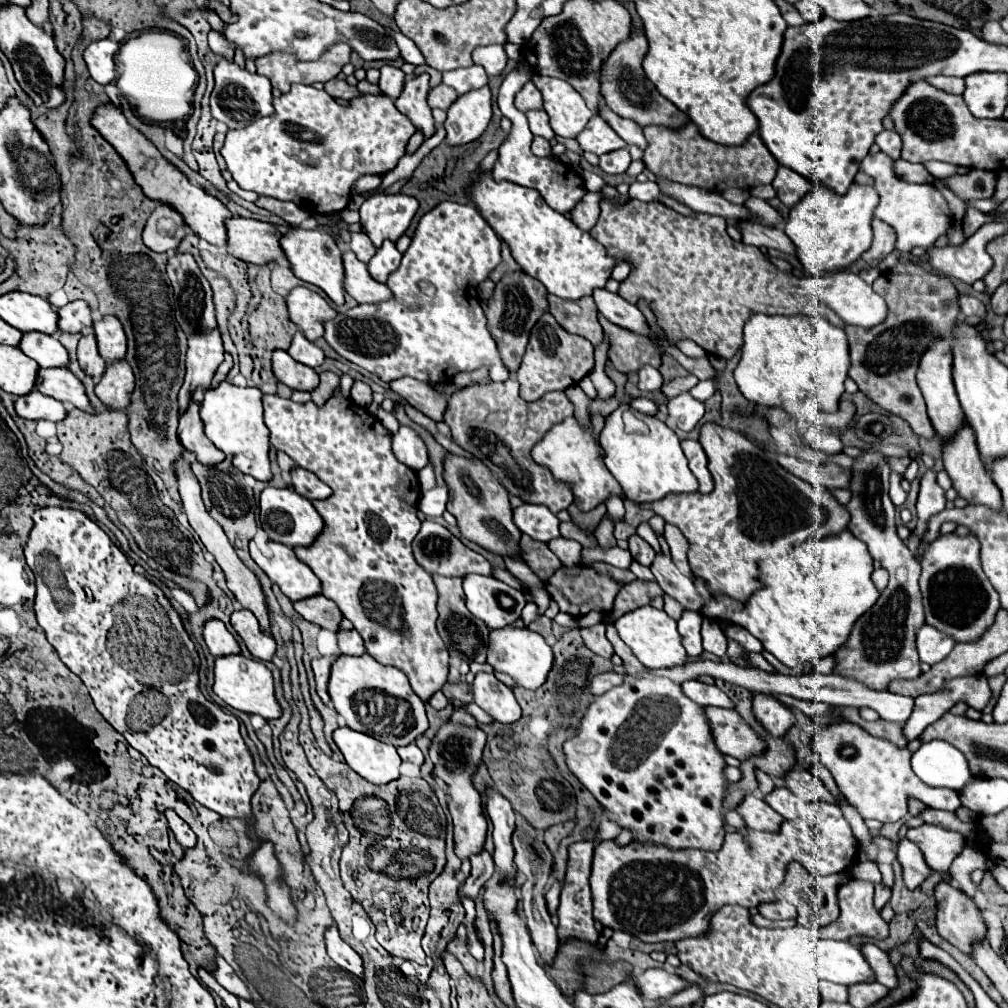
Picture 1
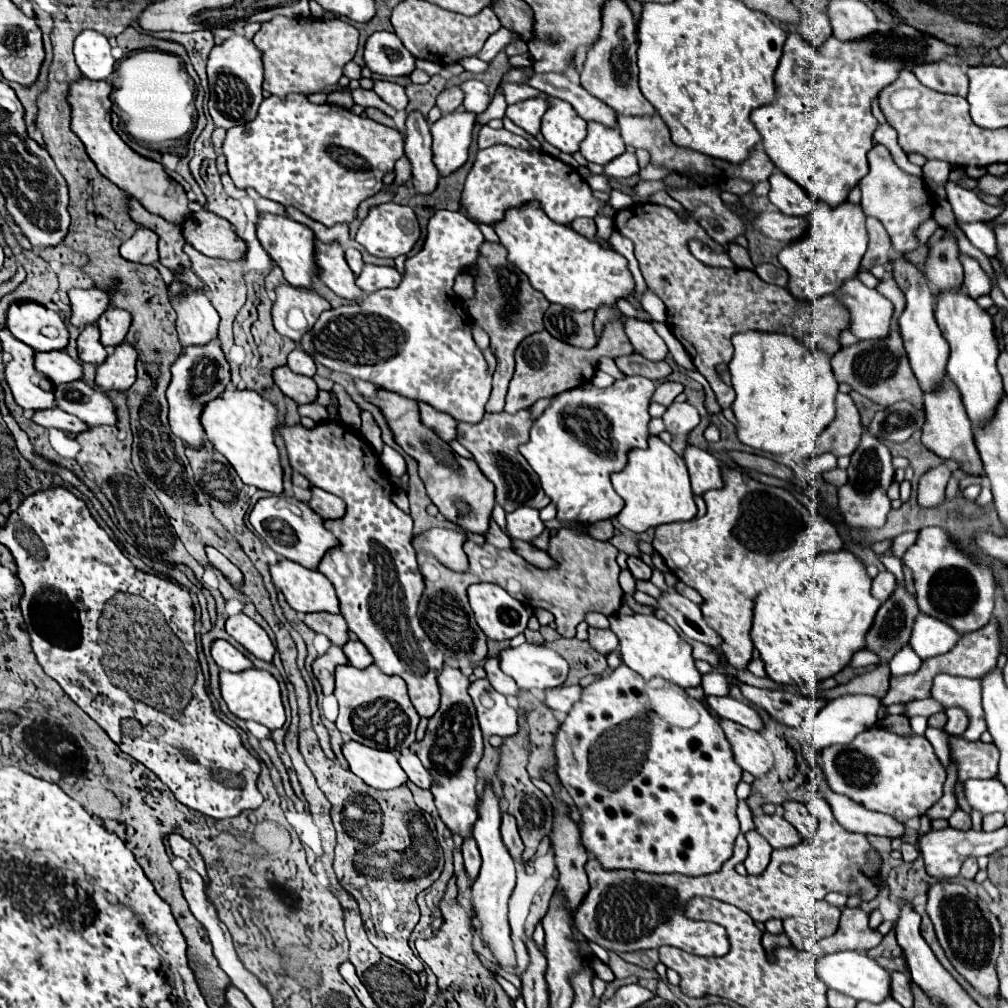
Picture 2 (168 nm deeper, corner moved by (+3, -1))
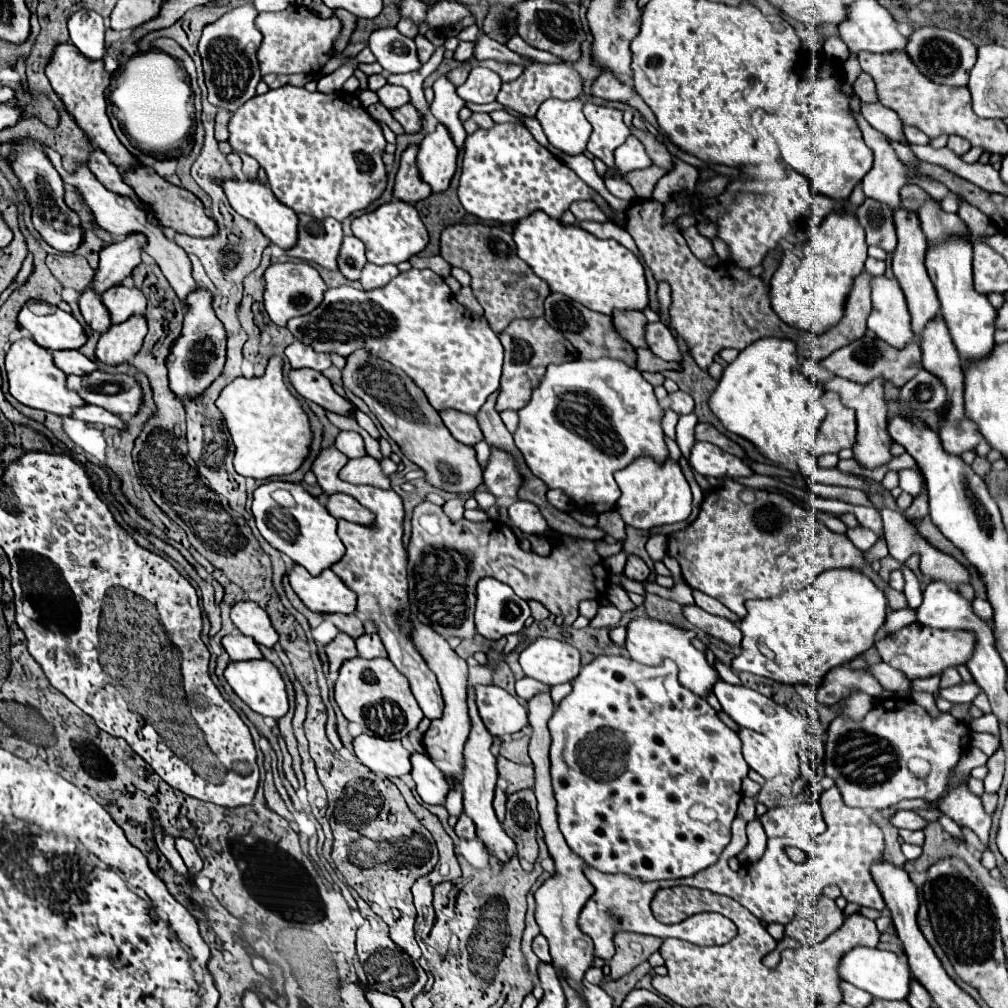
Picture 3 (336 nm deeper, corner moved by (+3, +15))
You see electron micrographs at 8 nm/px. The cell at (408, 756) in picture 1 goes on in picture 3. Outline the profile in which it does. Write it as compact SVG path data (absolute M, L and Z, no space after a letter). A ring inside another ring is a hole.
M412 752L412 778L416 782L416 790L424 804L442 804L448 794L448 784L442 772L432 764L426 754Z

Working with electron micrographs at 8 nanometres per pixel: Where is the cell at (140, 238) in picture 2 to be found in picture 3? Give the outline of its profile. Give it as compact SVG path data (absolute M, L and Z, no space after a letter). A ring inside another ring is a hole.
M124 236L122 240L100 250L100 264L94 272L90 288L104 294L108 288L122 284L142 262L144 236Z

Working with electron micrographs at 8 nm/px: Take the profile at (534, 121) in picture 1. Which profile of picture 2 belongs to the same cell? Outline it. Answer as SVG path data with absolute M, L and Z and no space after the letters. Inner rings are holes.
M536 96L530 100L522 100L518 104L512 104L506 108L506 116L520 126L522 130L526 130L528 134L538 134L540 130L540 120L544 116L544 112L550 108L550 102L544 96Z

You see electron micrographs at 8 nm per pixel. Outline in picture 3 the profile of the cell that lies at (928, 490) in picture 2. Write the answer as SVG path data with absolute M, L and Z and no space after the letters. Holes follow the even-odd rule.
M942 418L938 422L938 428L944 450L954 456L960 456L966 450L974 450L976 444L982 440L982 434L978 432L976 424L968 418L962 418L960 422L950 422L948 418Z

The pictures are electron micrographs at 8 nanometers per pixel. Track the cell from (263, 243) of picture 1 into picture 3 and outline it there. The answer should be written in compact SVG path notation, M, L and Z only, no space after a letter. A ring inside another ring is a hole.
M138 166L138 168L134 168L132 172L126 172L126 174L122 172L122 176L124 176L124 182L134 188L138 198L144 204L152 206L152 210L154 210L154 214L156 214L156 218L160 220L162 226L168 226L168 228L172 228L172 230L176 230L180 234L198 236L198 238L216 236L216 232L218 232L216 220L212 220L212 216L206 214L206 208L204 208L202 200L198 196L194 196L190 190L170 184L168 180L164 180L156 172L146 170L144 166Z

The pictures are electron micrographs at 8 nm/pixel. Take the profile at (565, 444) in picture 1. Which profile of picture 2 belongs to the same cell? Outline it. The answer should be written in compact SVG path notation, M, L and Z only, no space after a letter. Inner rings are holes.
M624 376L616 380L610 388L594 388L594 386L578 386L558 394L552 404L544 410L544 414L534 420L530 428L530 440L520 446L520 454L538 474L542 490L558 508L560 520L580 522L580 524L594 524L600 520L608 520L620 514L624 502L614 492L610 484L610 474L620 472L628 464L628 452L632 448L646 448L650 430L648 422L652 420L648 406L656 384L644 376Z

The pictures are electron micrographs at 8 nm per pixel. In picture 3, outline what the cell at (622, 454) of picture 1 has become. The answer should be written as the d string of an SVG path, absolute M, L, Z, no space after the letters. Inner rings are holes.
M638 456L630 466L614 474L622 496L616 502L616 510L622 520L634 528L654 528L662 524L684 522L692 512L690 484L682 474L682 468L670 456L664 462L652 460L652 456Z

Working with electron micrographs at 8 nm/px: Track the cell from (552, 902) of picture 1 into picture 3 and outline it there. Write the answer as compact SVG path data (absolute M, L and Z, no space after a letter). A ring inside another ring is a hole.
M542 934L534 938L534 944L532 944L532 948L534 948L534 952L536 952L536 956L538 956L540 960L544 960L544 962L550 962L550 954L548 954L548 940L546 940Z

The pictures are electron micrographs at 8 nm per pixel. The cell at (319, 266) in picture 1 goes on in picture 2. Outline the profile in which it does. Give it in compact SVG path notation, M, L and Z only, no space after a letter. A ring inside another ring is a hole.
M258 214L258 222L256 222L256 236L260 240L260 244L264 246L264 250L268 252L268 256L282 268L284 278L288 280L288 284L292 286L300 286L300 288L310 288L312 280L316 278L316 266L312 260L312 242L314 242L314 232L304 226L294 222L288 216L278 216L278 214Z

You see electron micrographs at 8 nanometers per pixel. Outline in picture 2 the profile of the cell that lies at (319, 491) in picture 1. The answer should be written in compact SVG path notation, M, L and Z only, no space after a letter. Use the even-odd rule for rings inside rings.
M312 488L312 498L308 504L324 520L338 520L346 514L346 504L338 496L332 496L320 488Z

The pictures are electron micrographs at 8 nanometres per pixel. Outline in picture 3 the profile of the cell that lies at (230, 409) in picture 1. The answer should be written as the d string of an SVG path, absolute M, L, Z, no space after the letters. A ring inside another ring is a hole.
M274 356L268 362L268 368L264 376L260 378L236 378L222 390L216 401L216 406L223 415L223 420L228 427L228 432L234 440L235 456L234 468L242 476L250 476L256 480L266 480L270 476L282 476L282 474L292 474L302 460L308 454L310 446L310 422L308 416L304 414L300 402L290 394L290 390L284 384L284 374L282 374L282 358Z

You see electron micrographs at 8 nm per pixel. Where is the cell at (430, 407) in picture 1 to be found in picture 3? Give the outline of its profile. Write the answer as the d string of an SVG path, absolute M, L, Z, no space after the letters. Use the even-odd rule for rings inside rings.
M450 408L444 410L444 412L438 412L438 414L458 442L474 446L476 442L482 440L482 430L480 430L474 416L468 416L468 414L462 414L462 412L452 412Z

